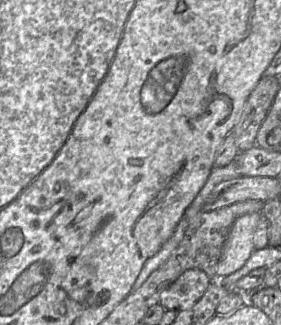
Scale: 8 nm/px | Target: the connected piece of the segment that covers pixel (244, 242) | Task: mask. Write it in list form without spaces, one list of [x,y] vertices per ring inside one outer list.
[[[252,213],[235,220],[223,246],[216,278],[234,273],[247,262],[255,250],[254,234],[262,218],[262,213]]]

